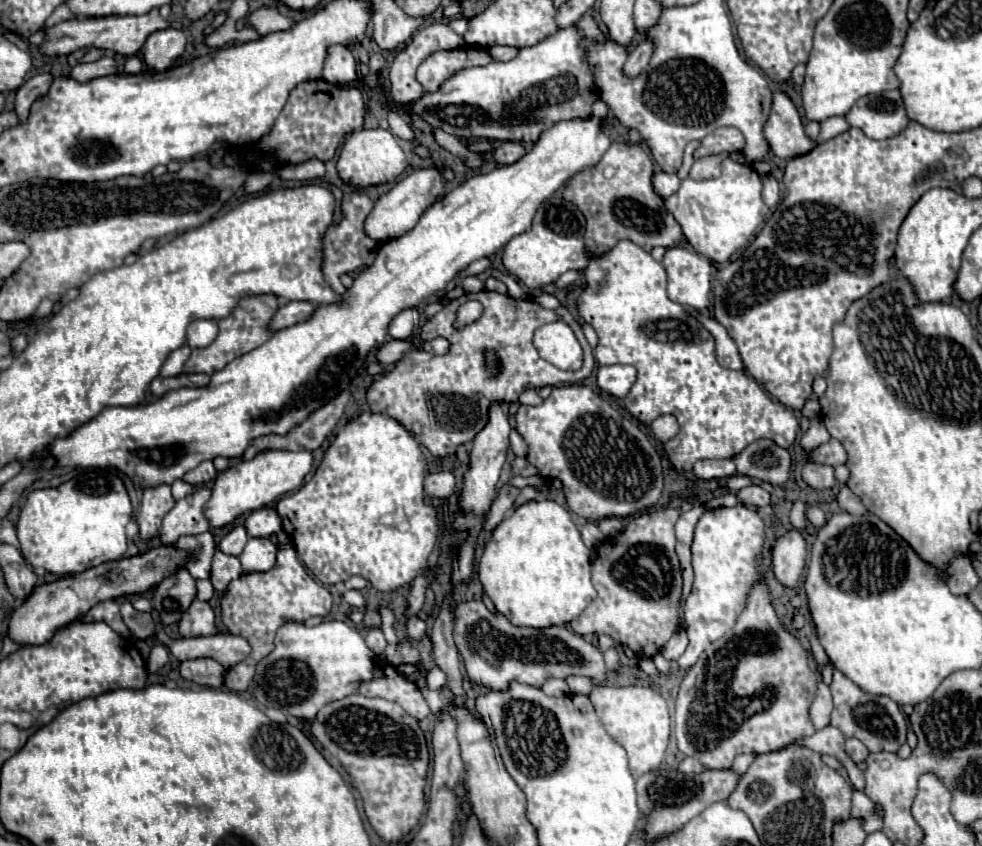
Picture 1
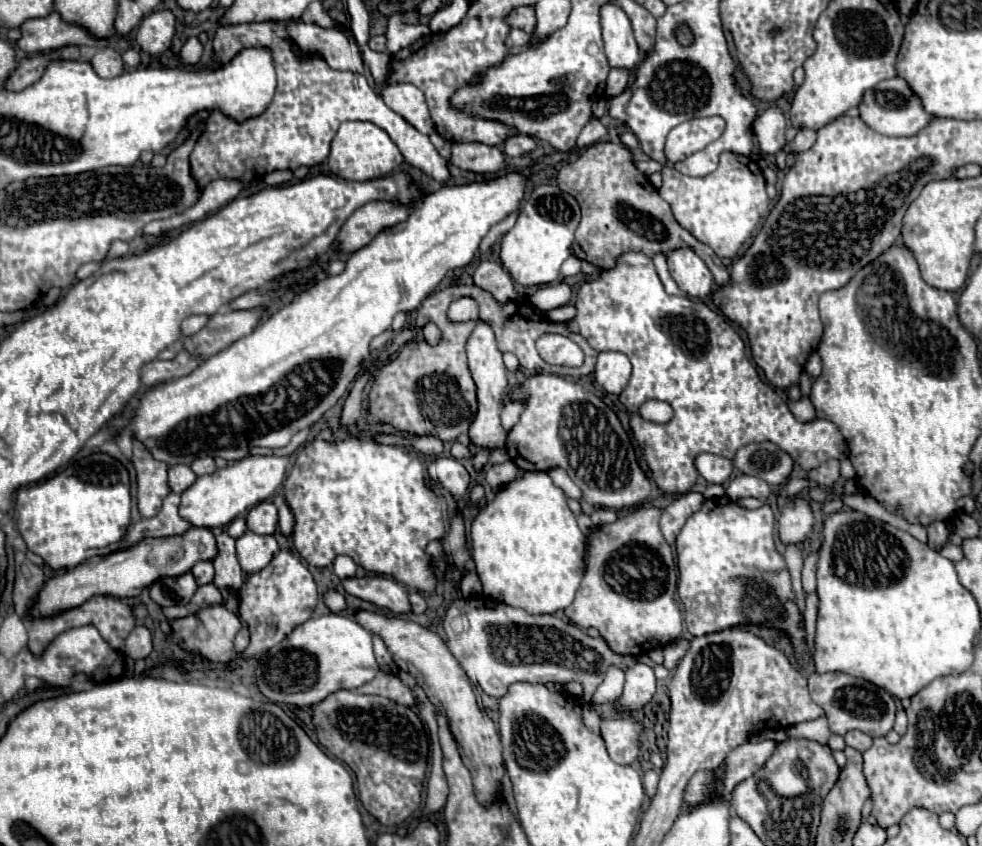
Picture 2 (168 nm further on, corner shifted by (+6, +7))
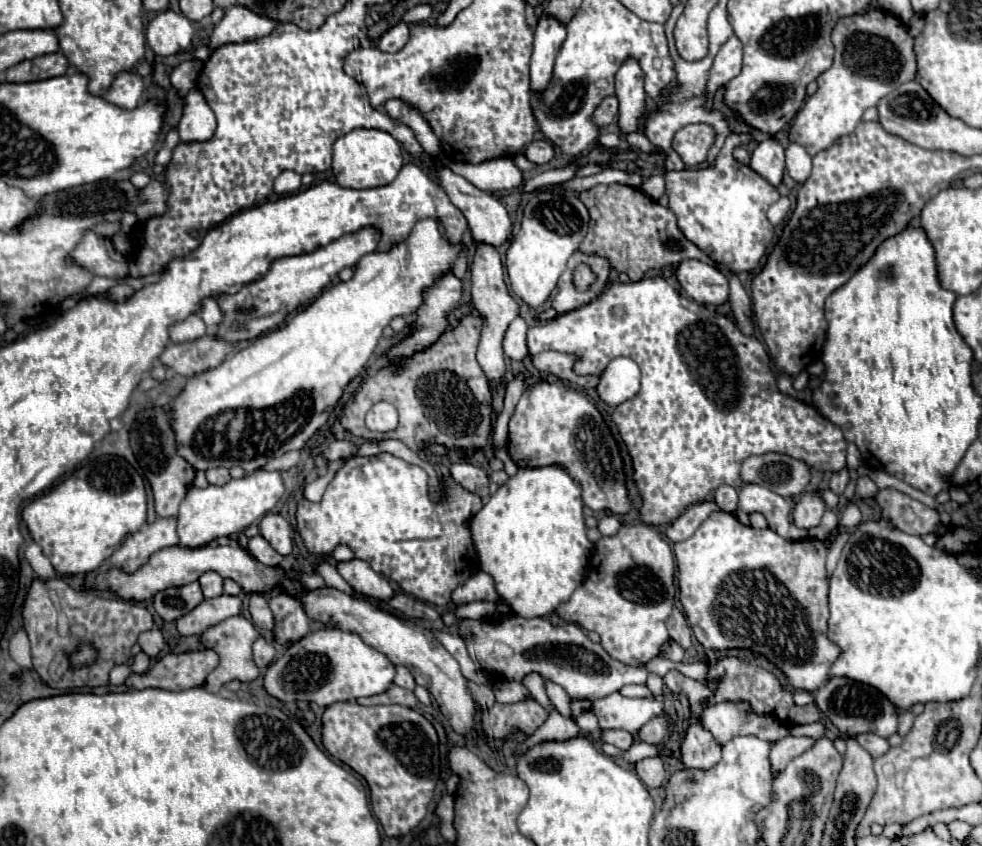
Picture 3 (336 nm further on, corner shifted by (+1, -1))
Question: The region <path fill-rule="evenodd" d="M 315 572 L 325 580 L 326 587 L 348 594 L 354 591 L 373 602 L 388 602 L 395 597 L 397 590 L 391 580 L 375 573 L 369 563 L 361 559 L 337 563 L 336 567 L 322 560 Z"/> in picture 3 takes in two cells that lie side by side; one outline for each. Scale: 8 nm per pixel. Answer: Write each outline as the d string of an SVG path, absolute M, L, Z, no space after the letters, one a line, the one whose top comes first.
M354 558L352 561L337 563L336 571L354 592L370 601L388 602L395 597L397 589L393 582L384 575L375 573L366 561Z
M322 560L315 568L315 572L317 572L323 580L325 580L326 587L332 587L337 589L338 591L343 591L343 593L351 594L353 592L352 587L349 586L349 583L339 575L338 571L336 571L336 567L332 567L329 563Z

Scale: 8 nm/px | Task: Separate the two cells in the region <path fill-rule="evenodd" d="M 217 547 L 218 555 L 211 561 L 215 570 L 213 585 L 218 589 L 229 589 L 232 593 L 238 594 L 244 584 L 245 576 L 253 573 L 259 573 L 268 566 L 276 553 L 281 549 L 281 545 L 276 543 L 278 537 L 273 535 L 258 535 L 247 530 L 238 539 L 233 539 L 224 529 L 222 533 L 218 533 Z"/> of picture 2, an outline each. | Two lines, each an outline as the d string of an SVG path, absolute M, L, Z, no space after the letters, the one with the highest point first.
M226 529L222 533L218 533L216 539L218 555L211 561L215 570L213 585L218 589L226 588L232 593L238 594L244 584L245 575L238 563L235 539L227 534Z
M247 530L235 539L235 550L240 568L245 576L259 573L268 566L281 545L276 543L278 537L273 535L258 535Z

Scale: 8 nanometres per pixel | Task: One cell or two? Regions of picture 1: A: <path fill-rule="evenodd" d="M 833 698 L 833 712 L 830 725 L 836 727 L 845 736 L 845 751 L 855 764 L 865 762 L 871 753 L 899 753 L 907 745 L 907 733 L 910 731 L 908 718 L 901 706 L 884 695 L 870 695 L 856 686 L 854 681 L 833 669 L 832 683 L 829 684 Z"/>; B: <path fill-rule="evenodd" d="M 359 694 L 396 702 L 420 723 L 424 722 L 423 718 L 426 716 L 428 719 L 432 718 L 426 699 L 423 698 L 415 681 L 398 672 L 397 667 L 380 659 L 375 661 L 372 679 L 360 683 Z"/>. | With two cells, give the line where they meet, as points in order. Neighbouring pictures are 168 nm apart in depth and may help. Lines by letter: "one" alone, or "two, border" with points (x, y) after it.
A: two, border (846, 738), (850, 736), (855, 737), (870, 753)
B: one

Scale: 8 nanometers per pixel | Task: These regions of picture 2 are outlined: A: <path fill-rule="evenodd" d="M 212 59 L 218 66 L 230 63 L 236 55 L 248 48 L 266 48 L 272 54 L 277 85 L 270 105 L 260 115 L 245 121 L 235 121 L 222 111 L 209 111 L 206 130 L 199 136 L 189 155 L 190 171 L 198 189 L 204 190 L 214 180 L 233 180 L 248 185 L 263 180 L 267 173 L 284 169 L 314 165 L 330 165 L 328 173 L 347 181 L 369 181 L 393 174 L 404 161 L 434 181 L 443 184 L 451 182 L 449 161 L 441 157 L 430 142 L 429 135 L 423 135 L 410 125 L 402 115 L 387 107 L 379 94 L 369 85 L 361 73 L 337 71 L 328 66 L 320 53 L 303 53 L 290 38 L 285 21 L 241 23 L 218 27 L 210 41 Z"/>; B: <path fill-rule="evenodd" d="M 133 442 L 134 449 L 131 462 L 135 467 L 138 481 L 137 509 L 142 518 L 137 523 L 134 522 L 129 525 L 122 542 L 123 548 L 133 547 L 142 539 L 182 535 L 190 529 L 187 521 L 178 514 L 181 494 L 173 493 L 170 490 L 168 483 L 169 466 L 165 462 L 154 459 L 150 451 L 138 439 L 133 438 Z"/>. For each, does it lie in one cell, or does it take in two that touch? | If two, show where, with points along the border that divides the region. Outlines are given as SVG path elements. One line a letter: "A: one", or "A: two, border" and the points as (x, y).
A: two, border (405, 160), (379, 126), (357, 119), (345, 120), (339, 126), (329, 144), (325, 163)
B: two, border (171, 492), (163, 499), (161, 506), (153, 516), (142, 518)

